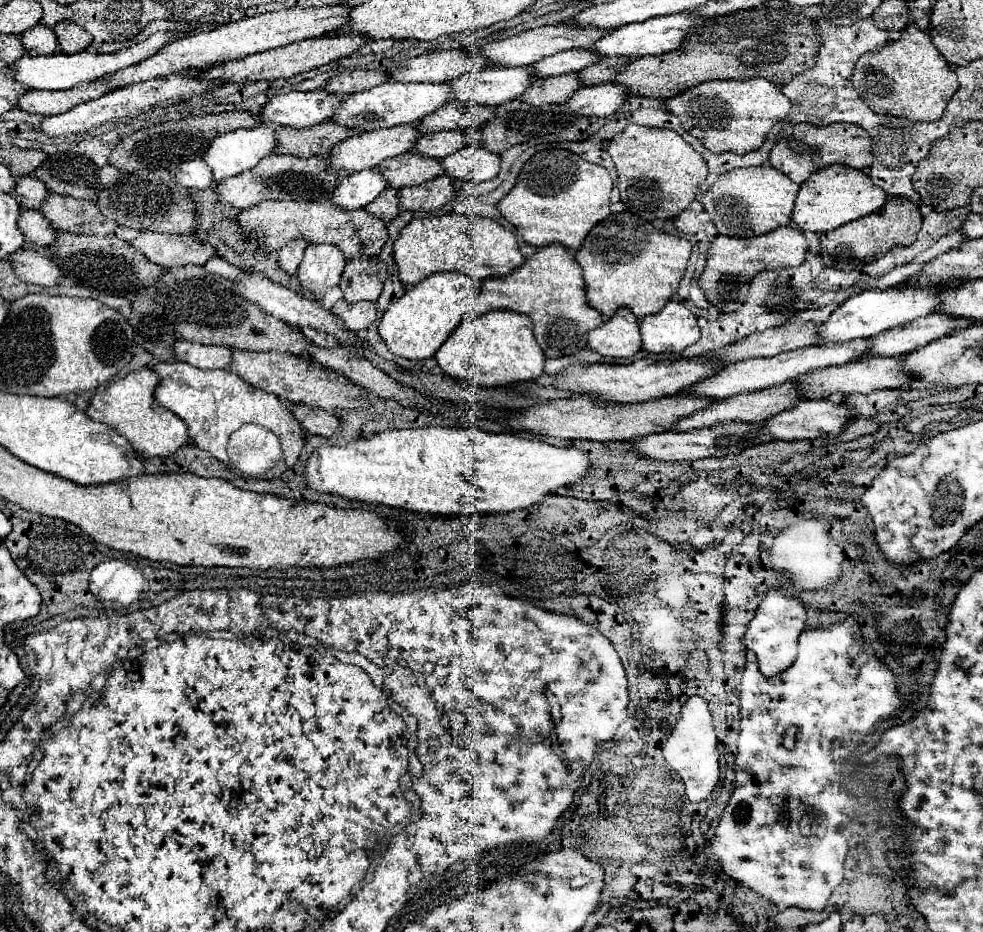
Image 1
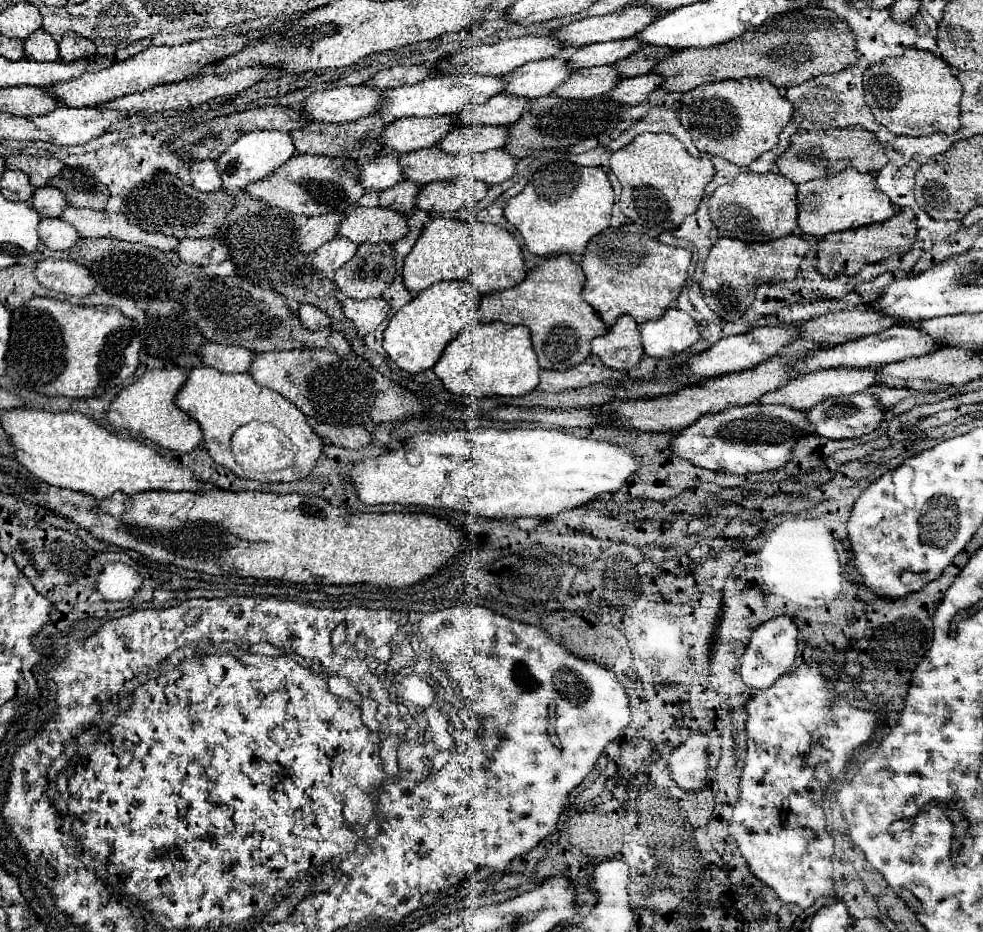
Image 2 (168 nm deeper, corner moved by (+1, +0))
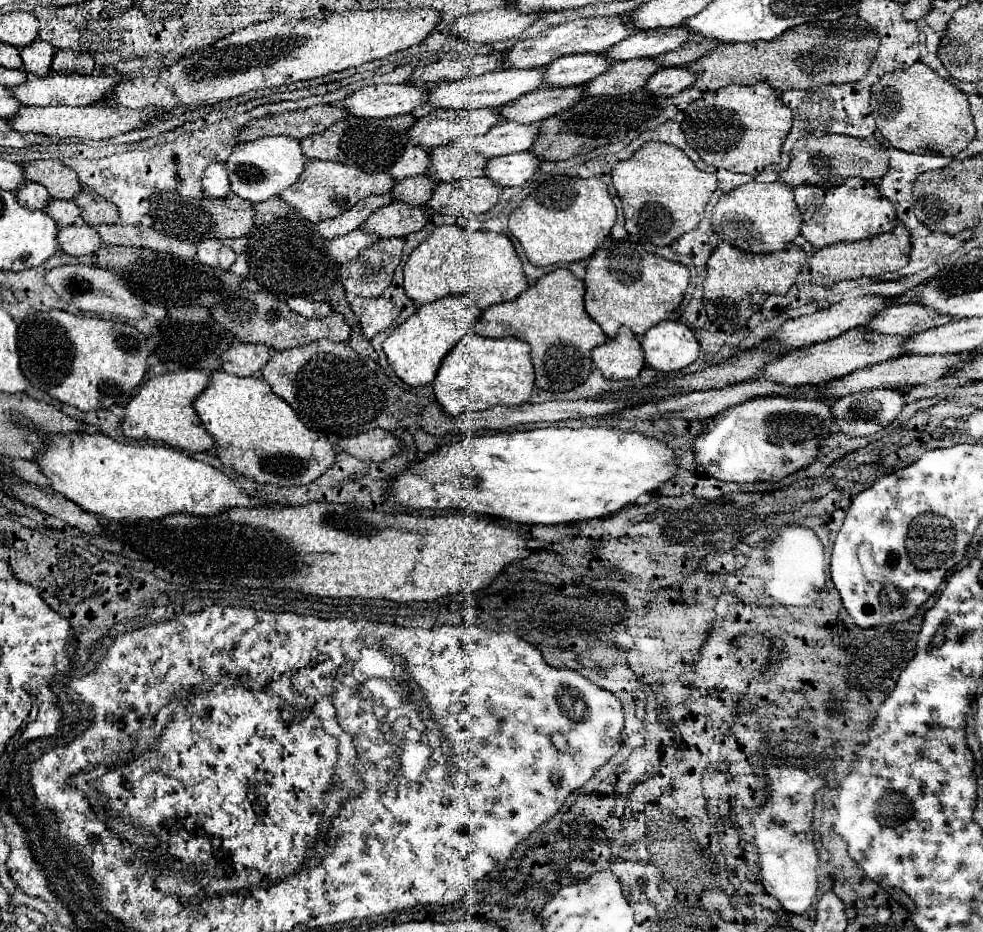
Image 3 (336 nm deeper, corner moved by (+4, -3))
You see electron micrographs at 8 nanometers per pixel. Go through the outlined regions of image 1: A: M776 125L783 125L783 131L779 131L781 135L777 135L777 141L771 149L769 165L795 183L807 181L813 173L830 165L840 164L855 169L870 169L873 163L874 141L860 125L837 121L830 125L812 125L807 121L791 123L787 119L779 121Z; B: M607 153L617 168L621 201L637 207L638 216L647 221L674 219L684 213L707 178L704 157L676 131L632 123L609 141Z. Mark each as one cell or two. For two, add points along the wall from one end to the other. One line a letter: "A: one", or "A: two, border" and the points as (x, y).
A: one
B: one

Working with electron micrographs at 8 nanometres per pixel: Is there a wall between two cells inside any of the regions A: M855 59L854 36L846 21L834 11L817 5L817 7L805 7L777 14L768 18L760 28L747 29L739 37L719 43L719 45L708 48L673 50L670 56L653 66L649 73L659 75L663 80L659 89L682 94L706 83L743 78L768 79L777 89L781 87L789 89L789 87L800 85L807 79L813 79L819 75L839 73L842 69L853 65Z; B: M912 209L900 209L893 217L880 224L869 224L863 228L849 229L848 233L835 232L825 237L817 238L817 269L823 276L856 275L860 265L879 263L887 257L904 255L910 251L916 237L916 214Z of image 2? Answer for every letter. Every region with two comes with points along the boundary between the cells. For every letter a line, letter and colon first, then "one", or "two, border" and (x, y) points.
A: one
B: one

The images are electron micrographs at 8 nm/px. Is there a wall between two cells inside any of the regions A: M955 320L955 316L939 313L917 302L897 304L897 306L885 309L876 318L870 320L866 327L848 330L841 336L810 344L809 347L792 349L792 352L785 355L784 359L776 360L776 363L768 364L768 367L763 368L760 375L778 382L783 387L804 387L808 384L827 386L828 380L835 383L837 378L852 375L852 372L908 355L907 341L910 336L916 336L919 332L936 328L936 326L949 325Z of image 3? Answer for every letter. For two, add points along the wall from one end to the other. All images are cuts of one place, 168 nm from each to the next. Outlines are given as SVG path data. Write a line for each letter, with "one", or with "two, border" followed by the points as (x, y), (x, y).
A: two, border (865, 328), (904, 335), (908, 338)

